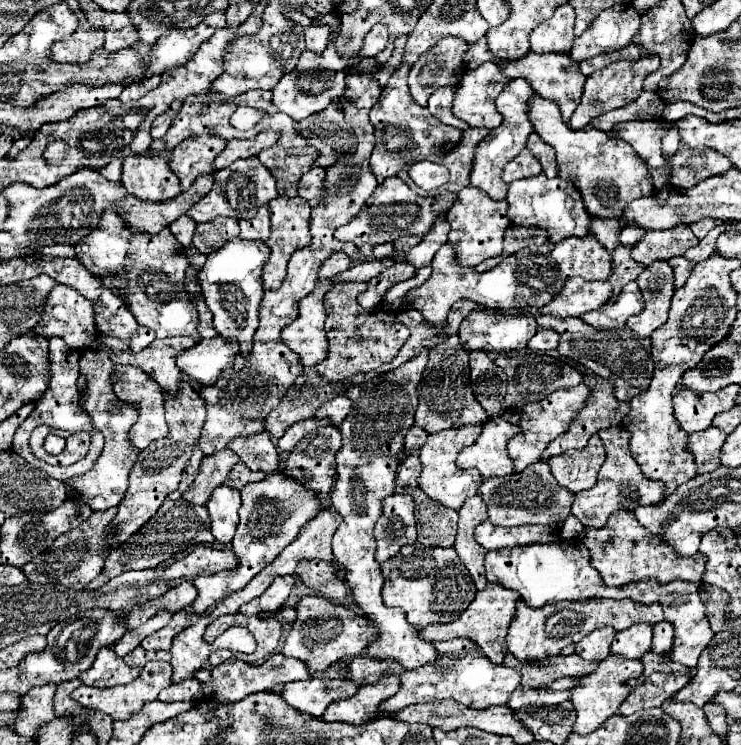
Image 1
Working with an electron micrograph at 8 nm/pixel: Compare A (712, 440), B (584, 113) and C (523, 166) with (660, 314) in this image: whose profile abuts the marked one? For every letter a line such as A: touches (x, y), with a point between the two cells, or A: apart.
A: apart
B: apart
C: apart

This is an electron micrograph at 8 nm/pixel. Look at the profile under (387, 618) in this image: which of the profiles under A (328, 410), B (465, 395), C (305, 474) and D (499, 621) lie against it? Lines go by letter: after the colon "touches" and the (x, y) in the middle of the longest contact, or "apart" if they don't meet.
A: touches (350, 408)
B: touches (417, 386)
C: touches (335, 459)
D: touches (423, 637)

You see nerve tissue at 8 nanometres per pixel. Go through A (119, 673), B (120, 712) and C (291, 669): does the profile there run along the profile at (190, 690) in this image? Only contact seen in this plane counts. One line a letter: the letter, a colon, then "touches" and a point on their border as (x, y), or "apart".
A: apart
B: touches (163, 689)
C: touches (200, 691)

